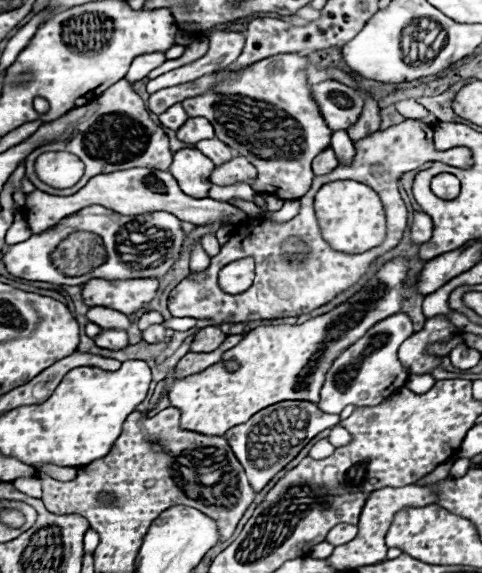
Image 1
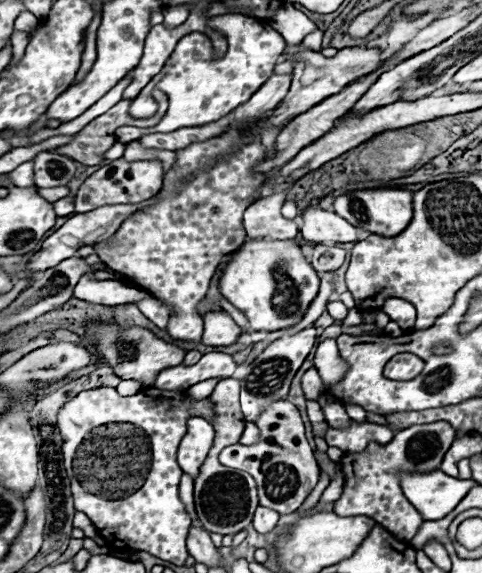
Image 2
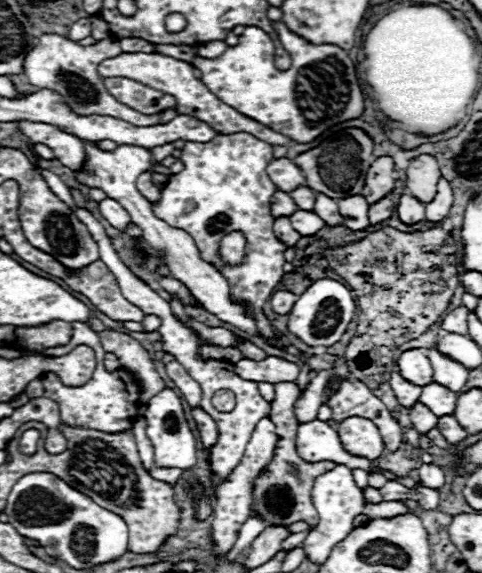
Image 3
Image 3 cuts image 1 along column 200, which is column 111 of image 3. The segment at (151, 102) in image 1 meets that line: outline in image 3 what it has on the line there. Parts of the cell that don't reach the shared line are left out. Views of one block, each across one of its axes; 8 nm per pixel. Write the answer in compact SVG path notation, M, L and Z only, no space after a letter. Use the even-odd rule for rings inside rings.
M106 78L106 90L122 104L142 112L142 114L156 114L166 108L174 108L176 100L170 94L158 92L154 88L146 88L146 84L138 84L136 80L126 78Z

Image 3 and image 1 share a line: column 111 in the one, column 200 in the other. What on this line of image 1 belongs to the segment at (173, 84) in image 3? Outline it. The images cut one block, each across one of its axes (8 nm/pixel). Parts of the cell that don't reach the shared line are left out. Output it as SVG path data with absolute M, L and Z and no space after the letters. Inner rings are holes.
M212 30L208 34L208 40L210 40L210 50L206 56L186 66L180 66L176 70L170 70L158 78L148 80L146 90L152 94L152 92L158 92L158 88L162 90L162 88L194 82L200 76L206 76L230 66L238 58L238 52L242 52L246 36L242 32L232 32L232 30Z

